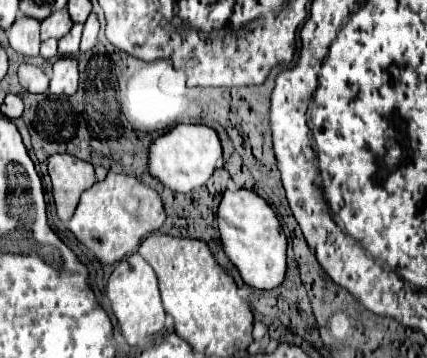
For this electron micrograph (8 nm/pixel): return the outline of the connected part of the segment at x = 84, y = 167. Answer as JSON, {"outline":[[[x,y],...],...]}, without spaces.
{"outline":[[[52,155],[48,159],[48,175],[52,179],[58,219],[70,221],[82,191],[96,183],[94,167],[74,155]]]}

